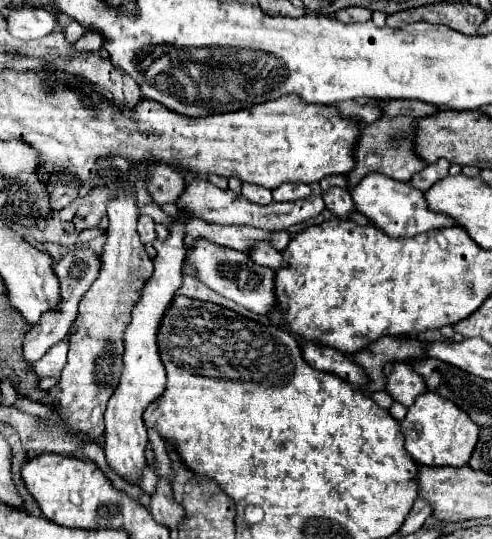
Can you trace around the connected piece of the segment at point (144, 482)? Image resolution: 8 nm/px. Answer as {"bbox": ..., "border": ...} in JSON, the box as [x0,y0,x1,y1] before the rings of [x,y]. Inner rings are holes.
{"bbox":[135,467,157,495],"border":[[[145,467],[143,473],[139,475],[139,481],[135,485],[141,487],[145,493],[149,495],[153,494],[157,485],[156,473],[150,467]]]}

